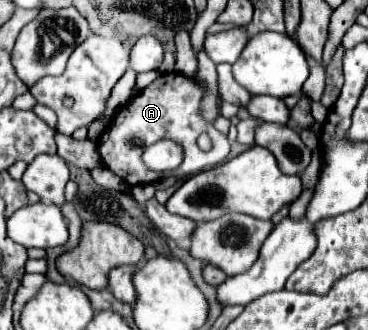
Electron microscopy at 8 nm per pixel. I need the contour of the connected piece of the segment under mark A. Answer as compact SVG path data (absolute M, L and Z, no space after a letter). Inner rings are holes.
M175 72L161 74L137 98L129 100L115 114L111 126L101 134L99 148L97 148L101 154L101 162L129 186L153 184L155 180L167 178L167 176L189 178L201 170L207 170L207 168L213 168L221 162L225 162L231 144L229 144L227 136L215 128L213 122L207 122L203 118L203 106L201 106L203 98L205 98L205 88L197 80L187 78L183 74L175 74ZM201 132L209 132L209 136L213 140L213 148L209 152L203 152L197 146L197 136ZM155 140L173 140L183 146L183 164L175 172L167 172L167 174L135 172L139 168L145 168L139 160L143 146L149 146Z

